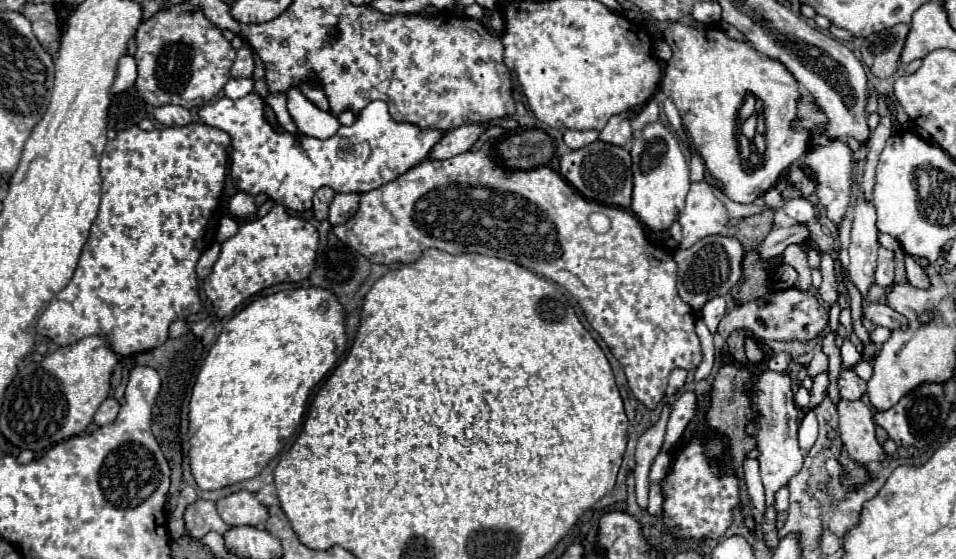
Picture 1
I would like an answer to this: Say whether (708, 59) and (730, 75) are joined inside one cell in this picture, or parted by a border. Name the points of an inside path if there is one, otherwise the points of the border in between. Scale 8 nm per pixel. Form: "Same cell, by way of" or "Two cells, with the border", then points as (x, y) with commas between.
Same cell, by way of (721, 61)

